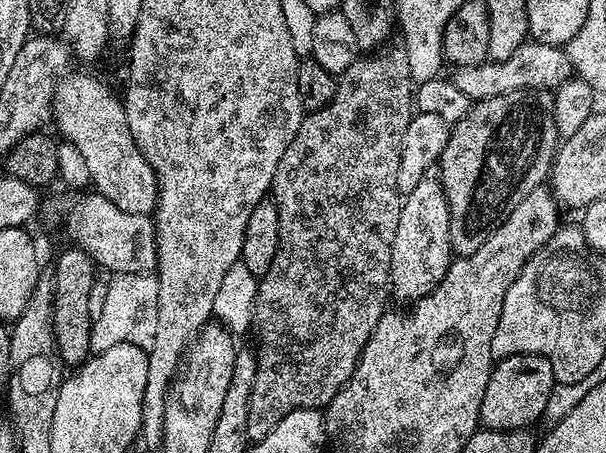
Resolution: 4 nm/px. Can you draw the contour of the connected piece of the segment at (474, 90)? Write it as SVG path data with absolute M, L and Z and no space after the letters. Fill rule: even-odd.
M528 40L517 48L517 52L513 52L513 56L509 56L509 60L500 62L488 60L476 66L461 66L454 73L455 86L461 88L461 92L465 92L469 100L484 102L493 96L518 90L554 91L555 87L560 86L566 78L572 77L573 69L568 51L564 47Z

